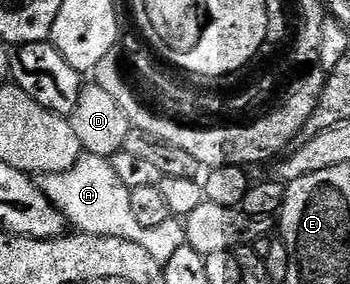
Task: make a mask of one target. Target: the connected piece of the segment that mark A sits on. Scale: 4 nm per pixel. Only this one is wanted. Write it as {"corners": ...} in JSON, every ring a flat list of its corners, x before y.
{"corners":[[82,153,81,159,67,168,67,172,40,175,39,185,47,200,51,200,51,204,74,231,131,240,147,248,147,252,151,252,151,256,155,256,155,260,162,264,171,260,171,256,175,256,175,252,186,245,184,225,176,217,171,216,159,224,159,228,143,228,143,224,135,220,135,212,131,212,129,189,123,180,119,180,119,176,115,176,115,168,108,158]]}

